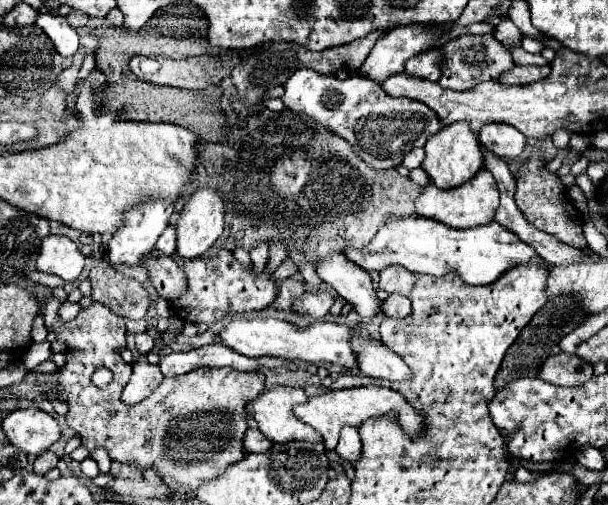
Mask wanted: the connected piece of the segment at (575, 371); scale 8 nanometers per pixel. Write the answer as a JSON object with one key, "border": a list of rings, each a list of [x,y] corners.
{"border":[[[558,353],[546,359],[546,363],[542,365],[542,373],[538,377],[552,385],[576,387],[592,377],[592,365],[578,359],[576,355]]]}

